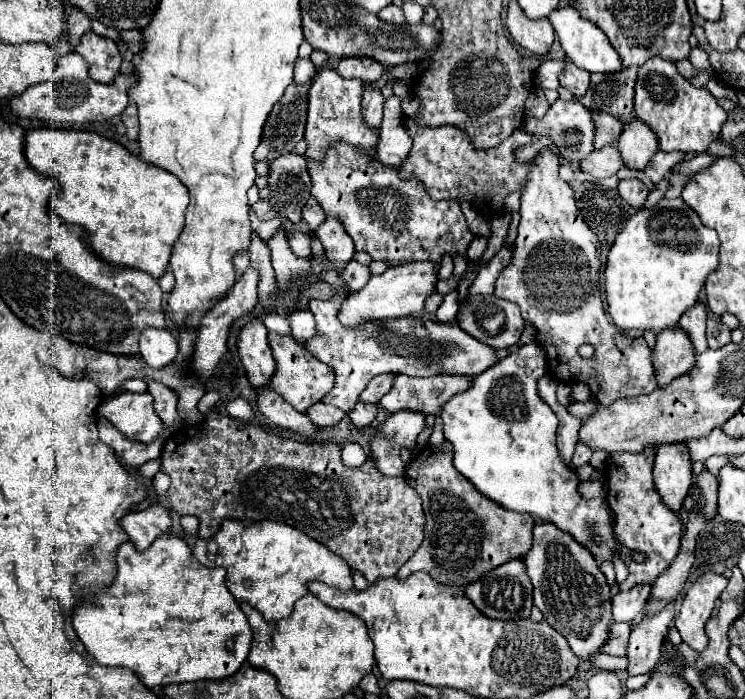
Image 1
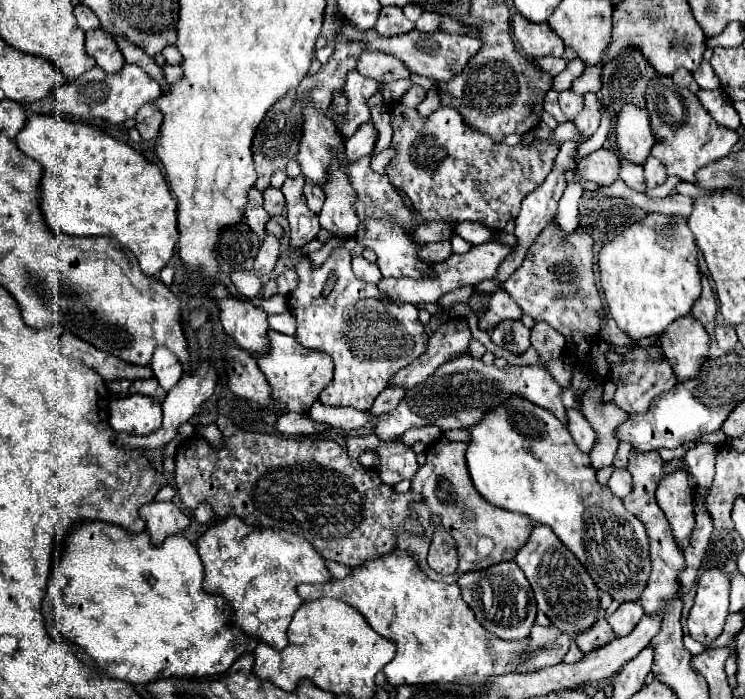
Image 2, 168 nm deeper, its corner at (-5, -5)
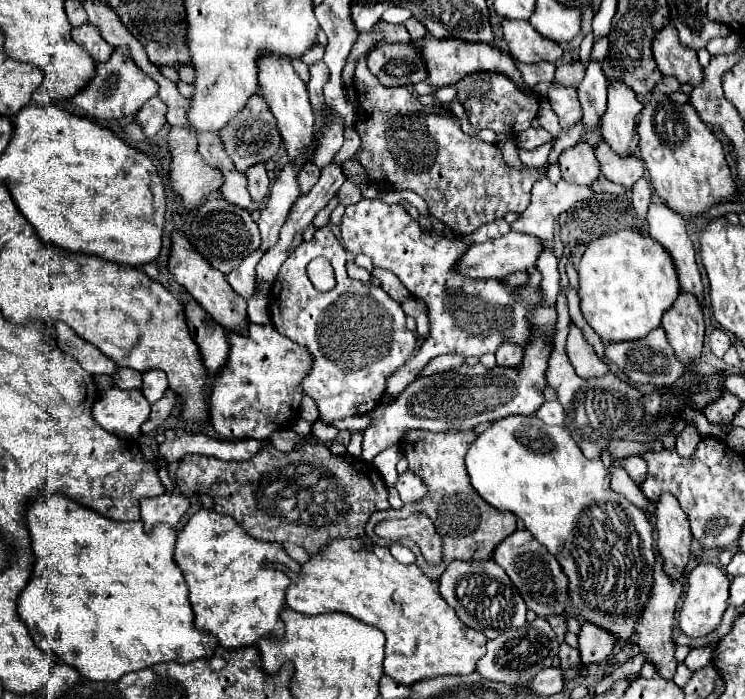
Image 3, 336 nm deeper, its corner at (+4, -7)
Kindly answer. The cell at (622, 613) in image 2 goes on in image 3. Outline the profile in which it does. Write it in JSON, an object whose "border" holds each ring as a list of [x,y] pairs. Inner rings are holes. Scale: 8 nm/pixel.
{"border":[[[585,622],[579,632],[579,652],[583,664],[603,662],[611,656],[617,642],[619,640],[615,640],[613,634],[607,634],[601,626],[591,626],[591,622]]]}

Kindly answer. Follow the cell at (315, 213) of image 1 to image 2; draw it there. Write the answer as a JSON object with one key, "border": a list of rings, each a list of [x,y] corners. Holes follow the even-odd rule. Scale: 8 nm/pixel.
{"border":[[[306,180],[306,184],[304,184],[304,196],[308,200],[308,208],[312,208],[312,212],[320,212],[322,204],[324,204],[324,190],[322,190],[322,186]]]}

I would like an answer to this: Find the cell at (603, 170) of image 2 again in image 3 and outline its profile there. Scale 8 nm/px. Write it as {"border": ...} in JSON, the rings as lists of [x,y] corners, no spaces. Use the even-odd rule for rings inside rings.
{"border":[[[579,142],[573,148],[567,148],[559,156],[563,180],[573,184],[591,184],[599,178],[599,162],[595,158],[595,148],[587,142]]]}

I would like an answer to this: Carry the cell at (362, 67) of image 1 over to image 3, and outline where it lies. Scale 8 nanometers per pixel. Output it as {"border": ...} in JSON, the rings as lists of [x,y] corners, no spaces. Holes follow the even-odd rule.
{"border":[[[413,42],[375,46],[367,54],[367,66],[383,86],[413,86],[427,78],[425,64]]]}

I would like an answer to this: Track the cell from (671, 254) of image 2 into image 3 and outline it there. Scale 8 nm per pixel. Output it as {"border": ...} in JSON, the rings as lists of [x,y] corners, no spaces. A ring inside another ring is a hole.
{"border":[[[625,228],[593,240],[577,268],[581,312],[589,326],[609,342],[639,340],[655,326],[679,296],[679,276],[673,258],[649,234]]]}

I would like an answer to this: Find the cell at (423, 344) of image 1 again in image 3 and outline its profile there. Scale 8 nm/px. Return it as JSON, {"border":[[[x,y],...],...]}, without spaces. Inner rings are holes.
{"border":[[[325,226],[315,232],[311,242],[301,242],[293,250],[269,292],[269,314],[277,332],[307,346],[315,356],[315,366],[303,380],[303,392],[315,400],[325,424],[377,408],[385,380],[407,362],[417,346],[415,334],[405,328],[401,304],[371,282],[351,280],[345,272],[345,260],[347,250]],[[317,256],[325,256],[335,270],[337,286],[329,292],[315,290],[307,276],[305,268]]]}

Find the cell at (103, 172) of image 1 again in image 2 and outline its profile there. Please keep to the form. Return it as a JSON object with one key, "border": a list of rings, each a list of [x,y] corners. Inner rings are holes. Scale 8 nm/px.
{"border":[[[32,114],[16,136],[16,146],[26,156],[42,164],[44,174],[40,180],[40,210],[48,226],[56,232],[68,236],[110,236],[116,238],[124,248],[128,248],[136,258],[144,274],[156,276],[164,264],[172,258],[178,228],[176,228],[176,200],[170,194],[170,188],[160,172],[160,168],[148,162],[132,146],[114,140],[100,128],[74,122],[60,116]]]}

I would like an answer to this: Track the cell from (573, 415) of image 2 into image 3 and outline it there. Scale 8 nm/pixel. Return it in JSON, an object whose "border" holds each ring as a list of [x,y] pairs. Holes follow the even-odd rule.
{"border":[[[557,400],[553,402],[545,402],[539,412],[537,412],[537,418],[541,418],[545,424],[565,424],[565,410],[563,406],[559,406]]]}

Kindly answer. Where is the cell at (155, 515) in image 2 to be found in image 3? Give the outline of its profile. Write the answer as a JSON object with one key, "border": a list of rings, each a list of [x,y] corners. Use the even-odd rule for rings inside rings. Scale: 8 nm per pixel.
{"border":[[[161,494],[155,498],[143,498],[141,502],[141,520],[145,530],[151,532],[159,522],[167,522],[171,528],[179,526],[179,520],[187,514],[189,500],[181,494]]]}

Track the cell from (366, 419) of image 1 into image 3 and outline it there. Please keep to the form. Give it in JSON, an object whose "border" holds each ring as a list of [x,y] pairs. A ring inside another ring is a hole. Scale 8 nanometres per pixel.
{"border":[[[361,198],[357,204],[347,206],[341,224],[341,240],[349,252],[367,254],[375,268],[393,272],[411,296],[421,298],[427,304],[431,324],[429,336],[423,346],[395,374],[391,374],[391,378],[387,378],[385,398],[401,394],[435,356],[461,354],[469,358],[495,352],[501,342],[515,342],[519,346],[527,344],[527,310],[537,304],[539,290],[521,288],[523,300],[517,300],[513,288],[503,286],[499,280],[475,282],[473,278],[461,278],[453,268],[467,246],[437,236],[435,232],[423,232],[417,220],[413,220],[401,204],[389,206],[381,200]]]}

